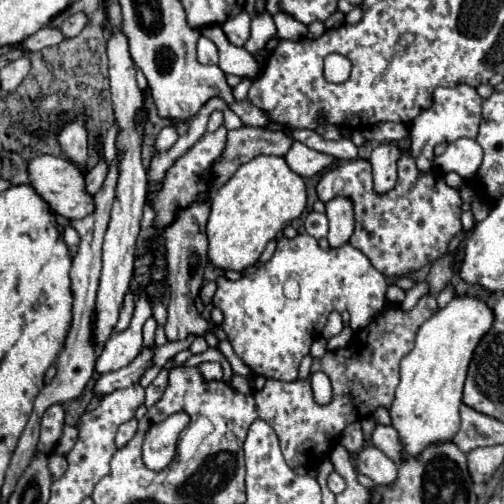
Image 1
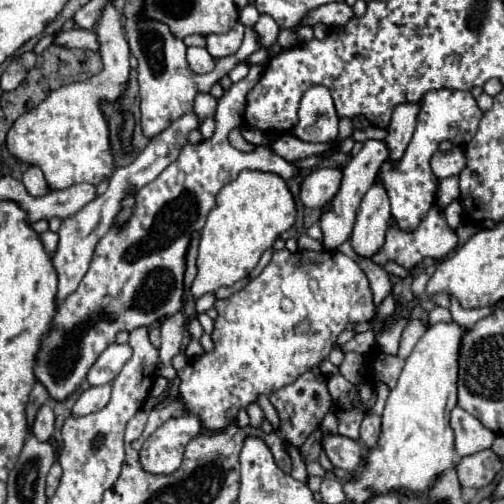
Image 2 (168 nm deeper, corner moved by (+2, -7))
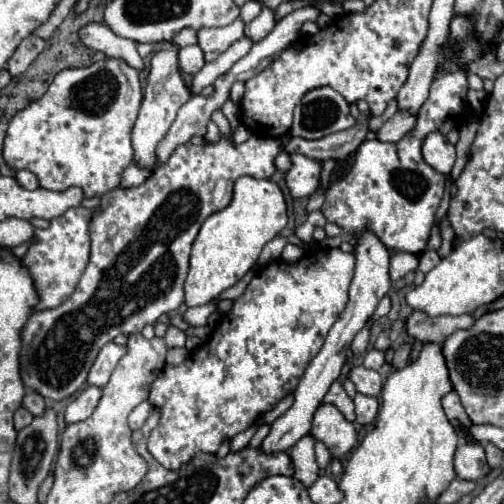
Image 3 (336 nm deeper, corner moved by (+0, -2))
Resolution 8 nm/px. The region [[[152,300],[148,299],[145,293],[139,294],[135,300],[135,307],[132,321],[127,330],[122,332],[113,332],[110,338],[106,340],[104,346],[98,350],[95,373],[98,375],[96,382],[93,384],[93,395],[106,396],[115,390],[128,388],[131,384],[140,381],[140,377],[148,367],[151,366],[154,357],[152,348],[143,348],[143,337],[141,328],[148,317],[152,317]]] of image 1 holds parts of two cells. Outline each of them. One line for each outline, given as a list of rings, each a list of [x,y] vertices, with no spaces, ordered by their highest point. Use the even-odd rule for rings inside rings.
[[[145,293],[139,294],[135,300],[132,321],[127,330],[113,332],[104,346],[98,350],[95,373],[102,375],[113,370],[120,370],[133,362],[143,350],[141,328],[148,317],[152,317],[152,300]]]
[[[143,348],[142,352],[128,366],[99,375],[93,384],[93,395],[102,398],[115,390],[128,388],[131,384],[139,382],[145,370],[151,366],[153,357],[152,348]]]

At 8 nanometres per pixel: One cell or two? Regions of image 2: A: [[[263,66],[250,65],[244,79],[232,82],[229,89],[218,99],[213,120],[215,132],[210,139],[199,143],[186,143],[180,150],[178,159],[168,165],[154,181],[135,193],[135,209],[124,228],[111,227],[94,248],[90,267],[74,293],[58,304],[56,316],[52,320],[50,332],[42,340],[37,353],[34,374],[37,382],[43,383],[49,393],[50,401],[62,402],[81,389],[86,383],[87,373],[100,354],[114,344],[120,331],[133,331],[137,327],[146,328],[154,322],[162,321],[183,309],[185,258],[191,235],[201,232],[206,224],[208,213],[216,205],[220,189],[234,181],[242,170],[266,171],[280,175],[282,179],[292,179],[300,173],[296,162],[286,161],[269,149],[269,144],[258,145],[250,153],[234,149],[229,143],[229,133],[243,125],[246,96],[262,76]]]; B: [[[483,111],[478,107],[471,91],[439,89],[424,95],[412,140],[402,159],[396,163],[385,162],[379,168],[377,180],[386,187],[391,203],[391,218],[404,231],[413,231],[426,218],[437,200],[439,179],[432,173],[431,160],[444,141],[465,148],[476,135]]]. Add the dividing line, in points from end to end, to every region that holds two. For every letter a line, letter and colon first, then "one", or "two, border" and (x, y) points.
A: one
B: one

